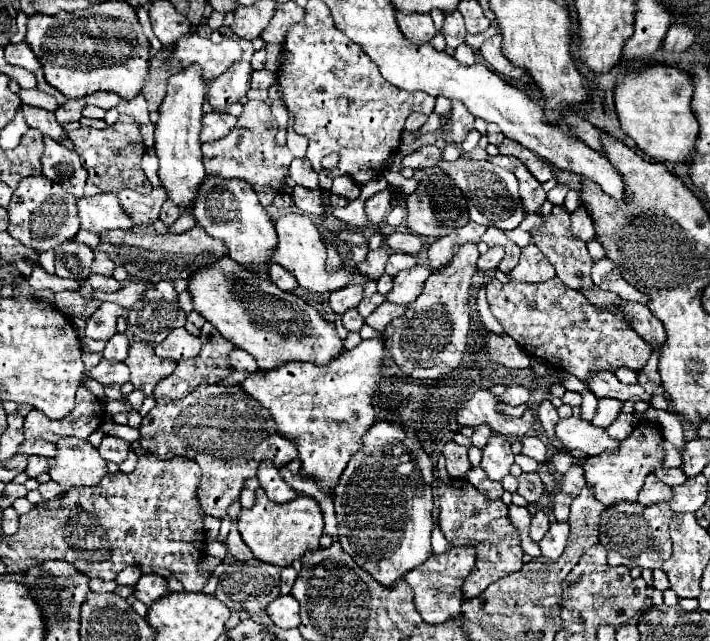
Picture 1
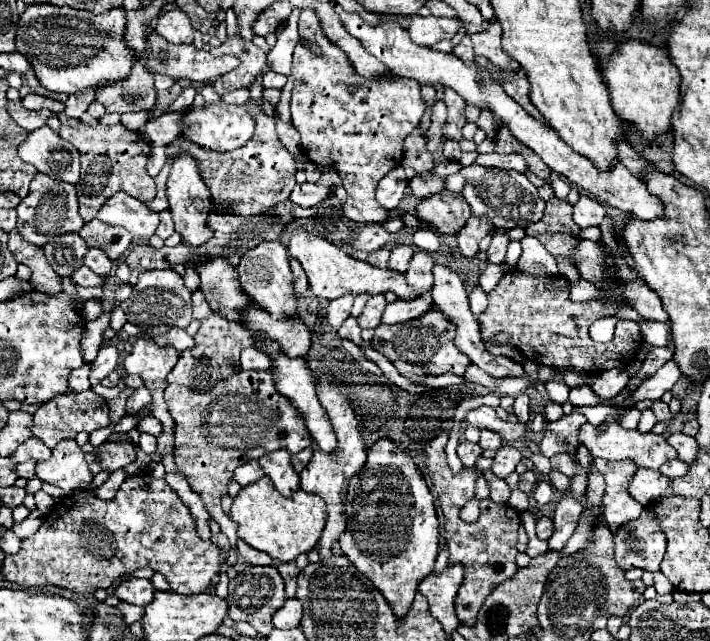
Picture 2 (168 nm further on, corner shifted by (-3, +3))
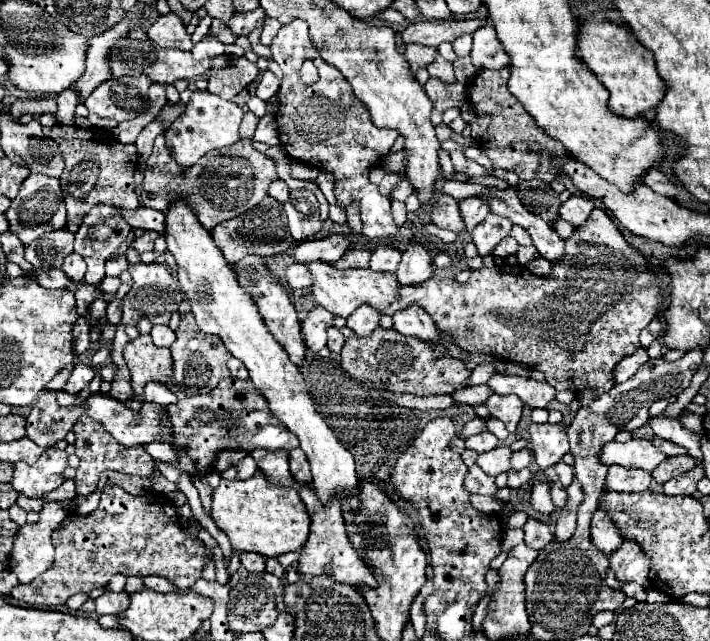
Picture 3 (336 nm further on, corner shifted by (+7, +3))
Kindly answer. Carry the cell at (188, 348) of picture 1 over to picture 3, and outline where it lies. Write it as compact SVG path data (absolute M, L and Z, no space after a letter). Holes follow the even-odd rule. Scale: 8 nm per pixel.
M159 324L159 326L153 326L151 338L157 346L171 346L175 342L175 332L167 324Z

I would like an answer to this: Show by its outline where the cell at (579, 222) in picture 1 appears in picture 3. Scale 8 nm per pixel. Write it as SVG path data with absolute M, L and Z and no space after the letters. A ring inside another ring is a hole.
M573 194L567 202L561 204L559 216L561 216L563 220L567 220L571 226L577 228L577 226L581 226L581 224L589 218L589 214L591 214L593 208L595 208L595 202L593 202L591 198Z

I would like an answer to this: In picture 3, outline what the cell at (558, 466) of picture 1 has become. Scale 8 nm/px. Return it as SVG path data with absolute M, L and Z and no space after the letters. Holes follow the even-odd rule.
M559 462L559 464L555 466L555 470L557 470L557 474L559 474L559 482L567 488L567 486L571 484L571 480L573 480L573 468L567 466L567 464L563 464L563 462Z

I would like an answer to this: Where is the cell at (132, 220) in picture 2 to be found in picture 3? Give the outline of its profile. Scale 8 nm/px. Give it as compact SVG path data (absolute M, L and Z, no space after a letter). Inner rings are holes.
M137 208L127 212L127 222L133 228L141 230L155 230L159 234L165 234L165 214L153 208Z

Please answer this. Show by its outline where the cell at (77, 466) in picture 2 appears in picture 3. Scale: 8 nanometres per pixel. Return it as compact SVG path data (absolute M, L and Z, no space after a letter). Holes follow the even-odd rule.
M47 448L45 454L33 464L13 464L11 486L29 498L43 498L63 484L61 472L67 468L67 452Z

